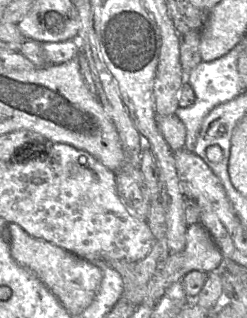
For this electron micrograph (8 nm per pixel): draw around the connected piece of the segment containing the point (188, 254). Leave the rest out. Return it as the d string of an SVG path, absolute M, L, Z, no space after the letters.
M200 222L188 226L184 249L171 255L169 253L164 266L150 282L145 301L159 301L169 286L180 281L190 271L210 273L219 267L223 269L222 255Z

